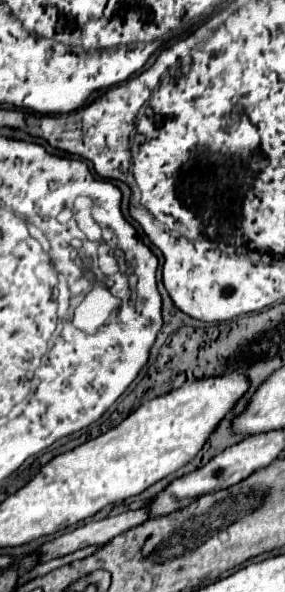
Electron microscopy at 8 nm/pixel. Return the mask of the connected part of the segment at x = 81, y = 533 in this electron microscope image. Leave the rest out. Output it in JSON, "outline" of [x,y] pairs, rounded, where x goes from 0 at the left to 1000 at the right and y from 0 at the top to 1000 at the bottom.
{"outline":[[[512,858],[470,861],[470,865],[435,865],[414,872],[379,872],[344,882],[316,882],[302,889],[281,889],[253,899],[232,899],[161,919],[147,919],[126,932],[147,932],[147,946],[189,946],[204,939],[232,939],[260,929],[302,926],[302,922],[358,922],[386,916],[400,905],[456,895],[463,889],[484,889],[526,875]]]}

